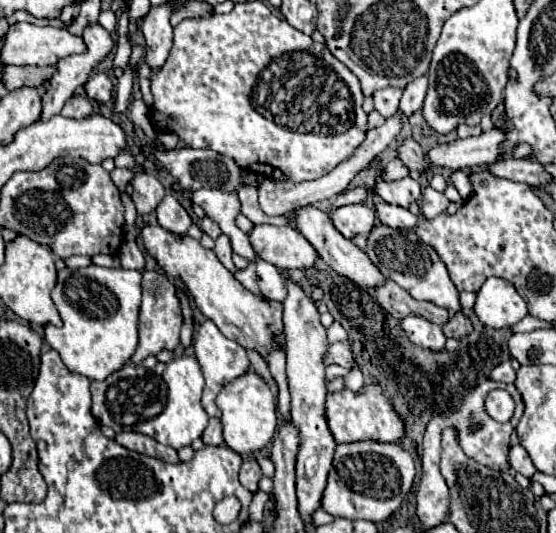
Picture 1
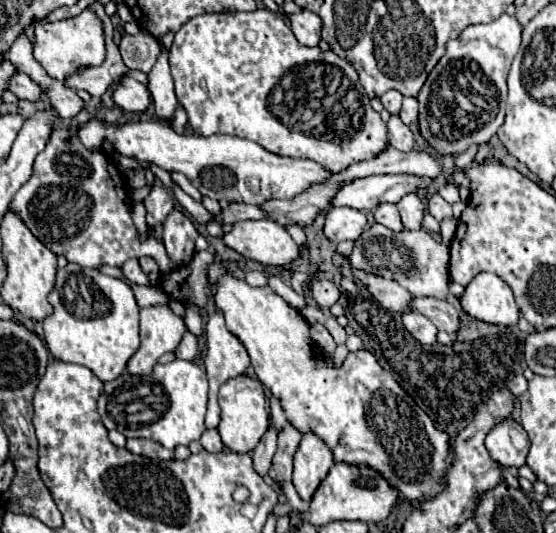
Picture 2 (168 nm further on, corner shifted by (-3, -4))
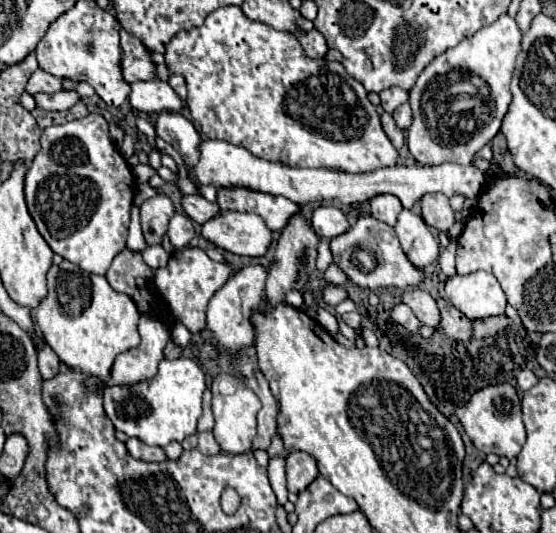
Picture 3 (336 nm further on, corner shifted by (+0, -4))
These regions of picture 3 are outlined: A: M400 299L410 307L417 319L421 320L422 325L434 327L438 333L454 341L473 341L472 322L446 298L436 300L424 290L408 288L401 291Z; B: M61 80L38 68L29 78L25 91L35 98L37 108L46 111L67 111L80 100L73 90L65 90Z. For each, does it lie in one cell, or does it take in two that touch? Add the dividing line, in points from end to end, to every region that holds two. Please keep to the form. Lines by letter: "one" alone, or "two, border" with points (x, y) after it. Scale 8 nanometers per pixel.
A: two, border (436, 300), (439, 314), (437, 328)
B: two, border (63, 89), (56, 93), (37, 92), (32, 96)

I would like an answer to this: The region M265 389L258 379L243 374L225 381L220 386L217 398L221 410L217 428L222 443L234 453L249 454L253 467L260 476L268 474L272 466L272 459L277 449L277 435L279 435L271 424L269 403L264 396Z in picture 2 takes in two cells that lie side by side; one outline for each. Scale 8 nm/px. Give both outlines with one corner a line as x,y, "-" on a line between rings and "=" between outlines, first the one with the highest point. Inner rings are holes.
238,375
225,381
220,386
218,403
220,406
220,421
217,426
225,448
234,453
251,454
260,438
271,425
269,403
264,396
265,386
258,379
248,375
=
271,424
266,433
260,438
260,442
251,451
253,467
260,476
268,474
272,466
272,459
277,449
277,435
279,435
279,432

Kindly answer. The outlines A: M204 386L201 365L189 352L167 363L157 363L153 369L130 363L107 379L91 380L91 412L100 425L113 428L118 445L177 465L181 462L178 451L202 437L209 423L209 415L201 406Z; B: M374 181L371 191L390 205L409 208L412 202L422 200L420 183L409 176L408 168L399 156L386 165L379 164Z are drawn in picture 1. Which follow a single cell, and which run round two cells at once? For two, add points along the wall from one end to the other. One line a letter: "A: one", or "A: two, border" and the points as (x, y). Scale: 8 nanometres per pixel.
A: two, border (116, 434), (119, 431), (135, 430), (155, 438), (162, 444), (172, 446), (177, 451)
B: two, border (386, 165), (383, 171), (385, 179), (395, 180), (408, 176)

